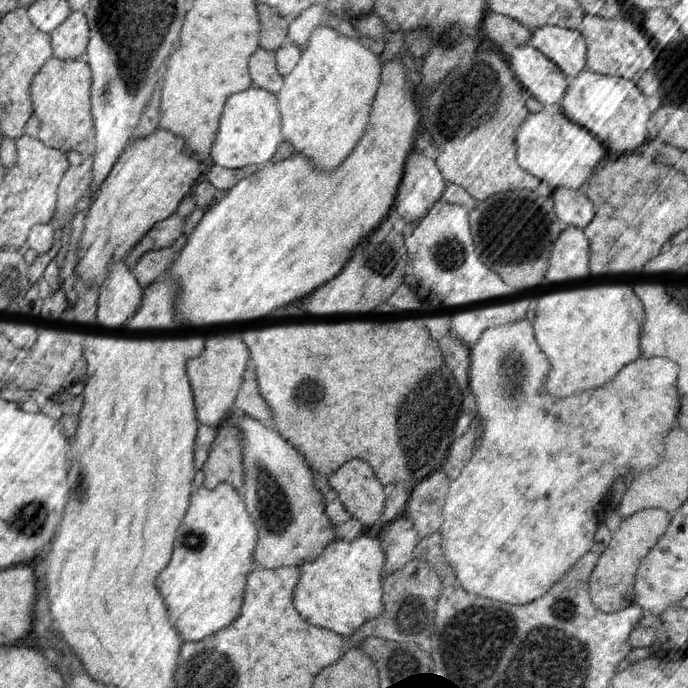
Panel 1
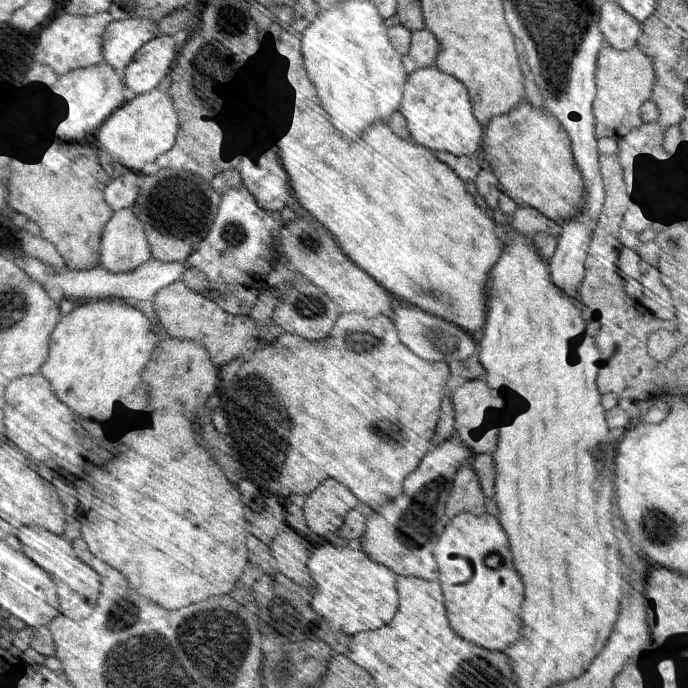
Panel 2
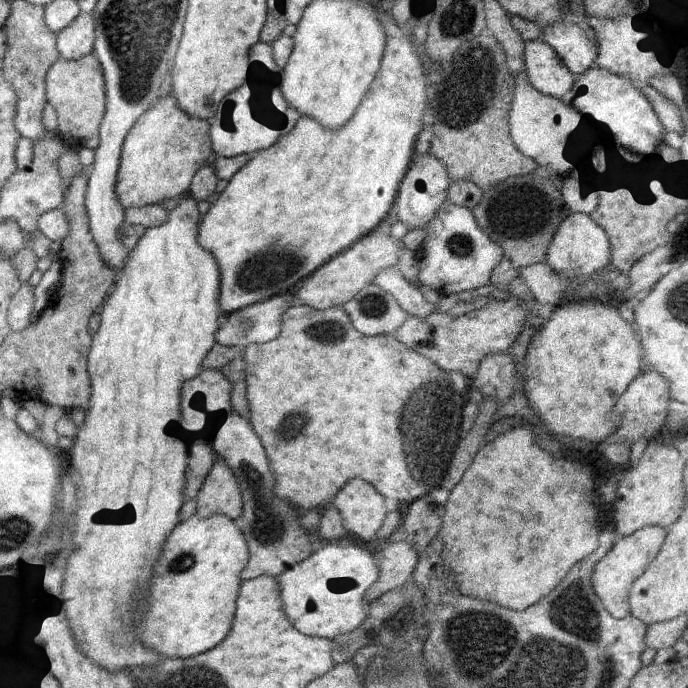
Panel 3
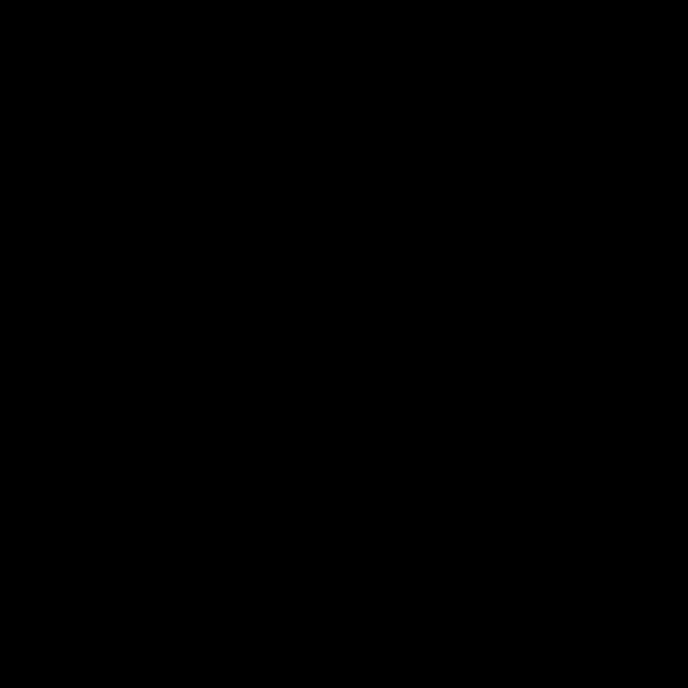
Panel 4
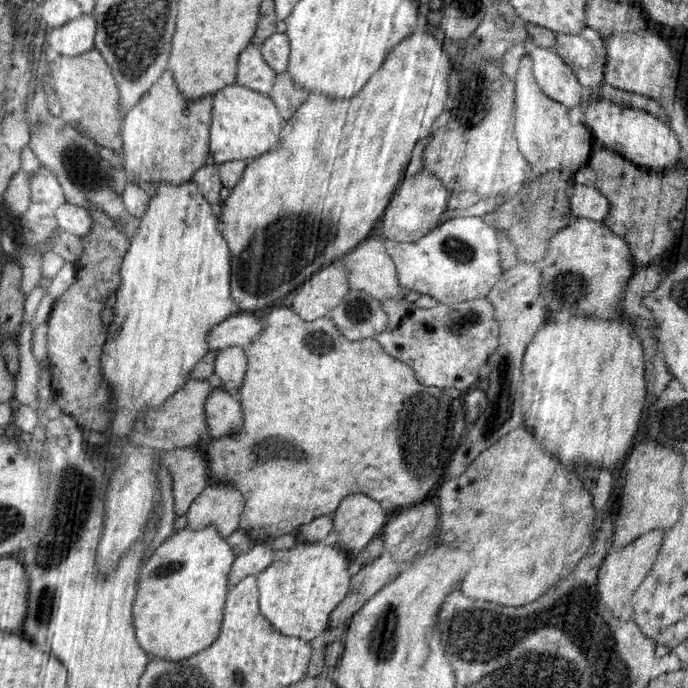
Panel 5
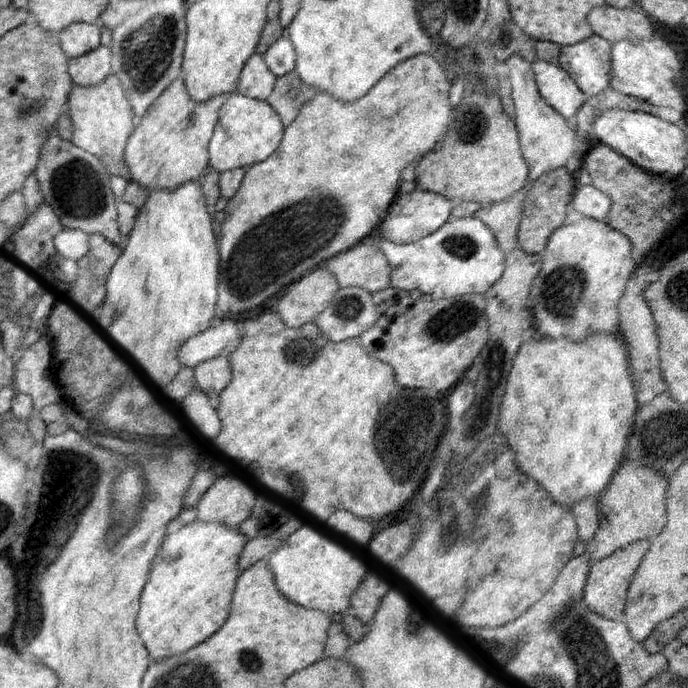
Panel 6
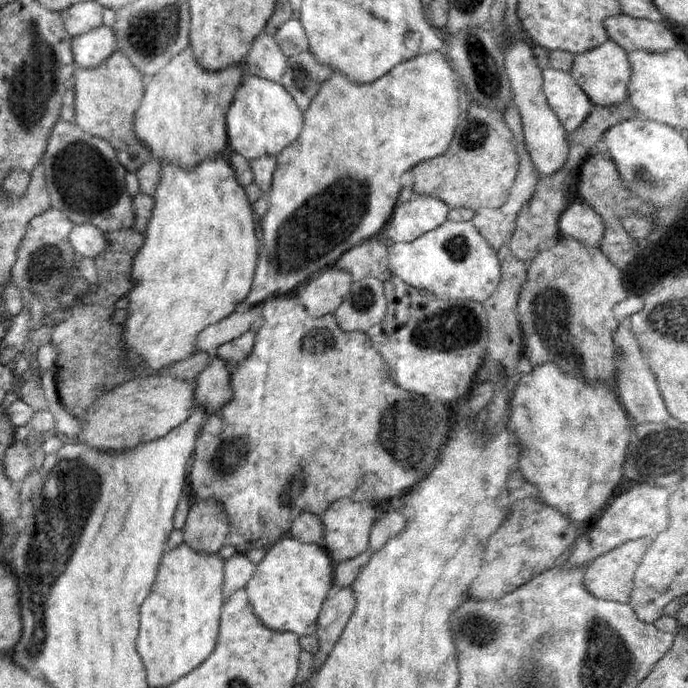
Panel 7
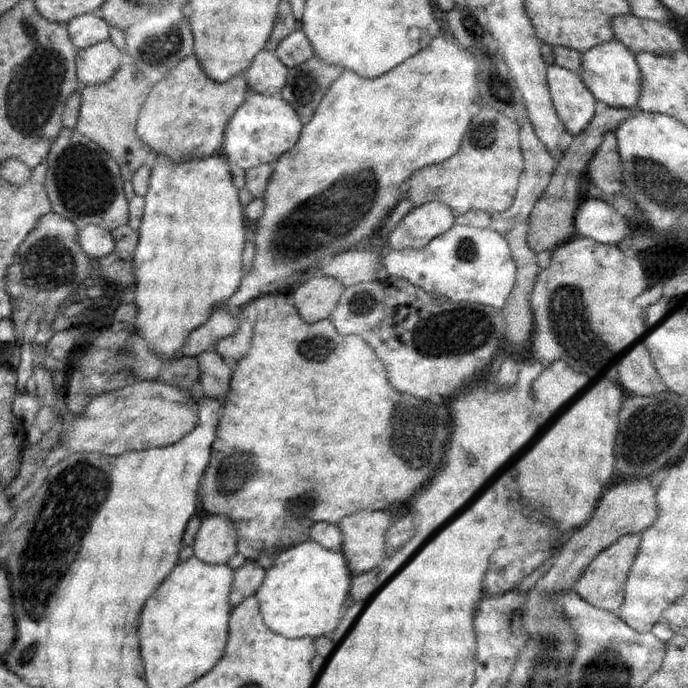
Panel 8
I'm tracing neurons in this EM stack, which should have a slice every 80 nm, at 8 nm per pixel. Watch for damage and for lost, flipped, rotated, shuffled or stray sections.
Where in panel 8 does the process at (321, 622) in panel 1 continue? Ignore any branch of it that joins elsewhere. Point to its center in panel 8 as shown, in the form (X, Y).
(303, 596)

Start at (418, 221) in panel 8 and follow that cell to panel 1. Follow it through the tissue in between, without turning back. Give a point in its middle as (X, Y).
(421, 185)

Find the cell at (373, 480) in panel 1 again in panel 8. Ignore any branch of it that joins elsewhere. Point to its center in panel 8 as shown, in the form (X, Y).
(365, 539)

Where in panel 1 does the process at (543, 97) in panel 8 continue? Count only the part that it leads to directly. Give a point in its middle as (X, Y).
(551, 148)

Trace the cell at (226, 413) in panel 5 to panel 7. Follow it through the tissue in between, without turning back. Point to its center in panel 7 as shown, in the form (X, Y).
(214, 385)

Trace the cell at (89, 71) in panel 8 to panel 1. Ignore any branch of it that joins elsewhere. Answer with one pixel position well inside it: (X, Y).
(71, 40)

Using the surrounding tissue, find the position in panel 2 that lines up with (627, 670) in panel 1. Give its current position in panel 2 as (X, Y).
(65, 679)

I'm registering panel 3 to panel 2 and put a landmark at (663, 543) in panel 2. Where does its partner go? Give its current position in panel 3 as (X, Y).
(14, 547)

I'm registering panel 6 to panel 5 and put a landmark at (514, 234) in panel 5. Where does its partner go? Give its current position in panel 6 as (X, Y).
(517, 232)

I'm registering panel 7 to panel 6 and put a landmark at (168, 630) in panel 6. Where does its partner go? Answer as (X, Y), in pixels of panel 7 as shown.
(165, 653)

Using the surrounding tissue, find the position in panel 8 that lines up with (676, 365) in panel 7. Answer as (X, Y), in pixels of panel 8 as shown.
(675, 335)

